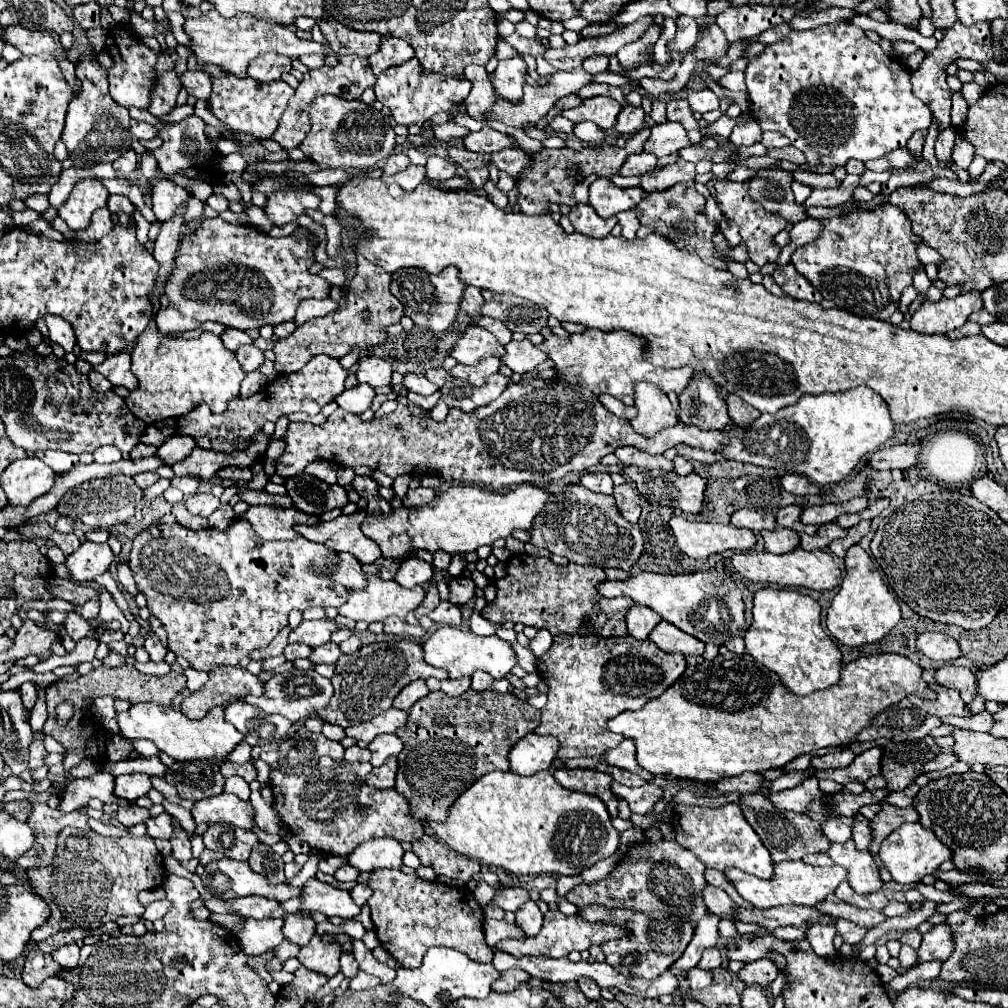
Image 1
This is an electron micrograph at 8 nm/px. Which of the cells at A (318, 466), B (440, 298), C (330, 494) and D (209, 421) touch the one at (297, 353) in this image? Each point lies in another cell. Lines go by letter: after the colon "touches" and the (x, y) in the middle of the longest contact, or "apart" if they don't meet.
A: apart
B: touches (395, 295)
C: apart
D: touches (308, 360)

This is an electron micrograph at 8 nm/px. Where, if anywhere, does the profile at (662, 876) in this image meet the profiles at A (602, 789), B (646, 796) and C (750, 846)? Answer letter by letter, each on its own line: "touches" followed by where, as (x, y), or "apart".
A: apart
B: apart
C: touches (691, 852)

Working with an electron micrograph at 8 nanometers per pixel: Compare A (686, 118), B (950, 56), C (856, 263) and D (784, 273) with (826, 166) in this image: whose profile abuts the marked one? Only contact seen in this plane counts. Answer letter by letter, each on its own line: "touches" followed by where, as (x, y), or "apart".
A: apart
B: touches (919, 99)
C: apart
D: apart

